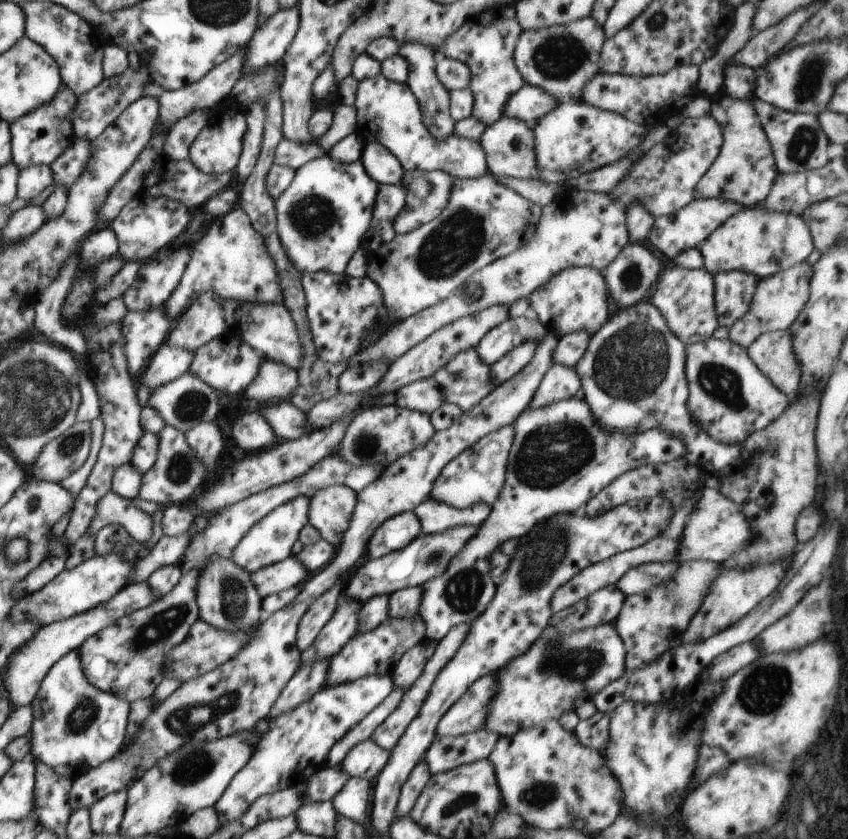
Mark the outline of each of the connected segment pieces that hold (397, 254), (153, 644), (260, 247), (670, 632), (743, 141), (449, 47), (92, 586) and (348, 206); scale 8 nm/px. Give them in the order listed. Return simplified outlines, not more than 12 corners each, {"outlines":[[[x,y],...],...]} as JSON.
{"outlines":[[[492,175],[371,253],[389,320],[446,300],[534,236],[540,206]],[[192,568],[78,648],[86,678],[153,696],[199,619]],[[243,208],[214,220],[164,306],[176,322],[205,292],[282,303]],[[702,559],[656,592],[626,596],[614,623],[636,671],[683,642],[720,564]],[[719,91],[723,143],[694,199],[752,208],[778,168],[750,99]],[[492,6],[437,49],[473,74],[471,116],[492,126],[525,83],[515,6]],[[94,555],[22,597],[11,623],[66,620],[130,584],[133,564]],[[360,161],[295,169],[274,201],[300,275],[345,272],[379,186]]]}

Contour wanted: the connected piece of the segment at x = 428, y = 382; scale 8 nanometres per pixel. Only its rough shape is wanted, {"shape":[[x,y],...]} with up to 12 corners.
{"shape":[[434,377],[396,391],[397,404],[431,414],[445,402]]}

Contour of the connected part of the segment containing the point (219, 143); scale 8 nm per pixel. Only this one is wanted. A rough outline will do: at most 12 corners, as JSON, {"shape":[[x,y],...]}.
{"shape":[[245,112],[212,118],[189,159],[204,174],[234,171],[247,129]]}

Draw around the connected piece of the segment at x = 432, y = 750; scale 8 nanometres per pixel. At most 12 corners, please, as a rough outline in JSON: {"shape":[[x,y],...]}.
{"shape":[[488,729],[436,734],[423,760],[431,776],[488,759]]}

